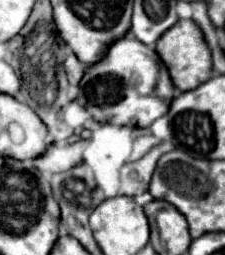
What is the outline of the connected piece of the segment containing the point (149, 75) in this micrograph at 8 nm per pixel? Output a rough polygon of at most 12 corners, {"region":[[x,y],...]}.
{"region":[[131,36],[85,66],[77,102],[97,122],[151,126],[175,88]]}

